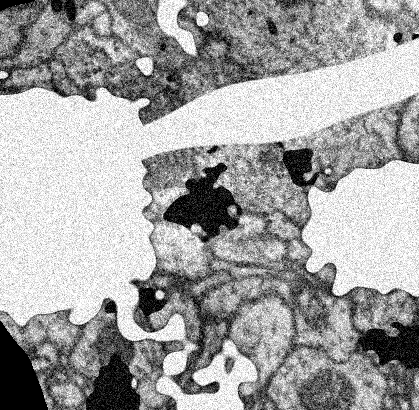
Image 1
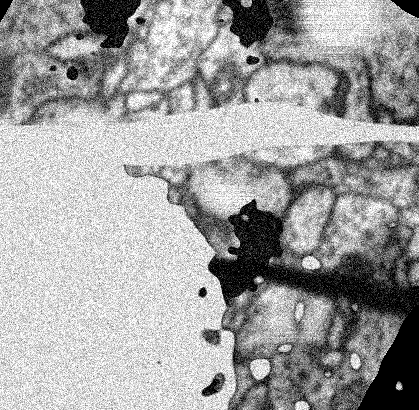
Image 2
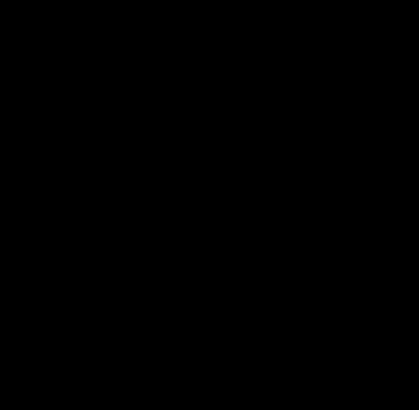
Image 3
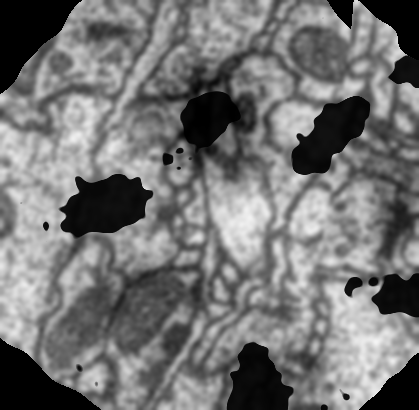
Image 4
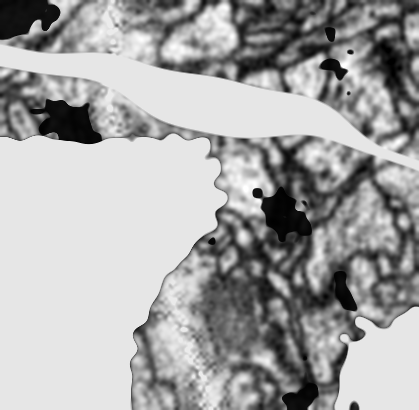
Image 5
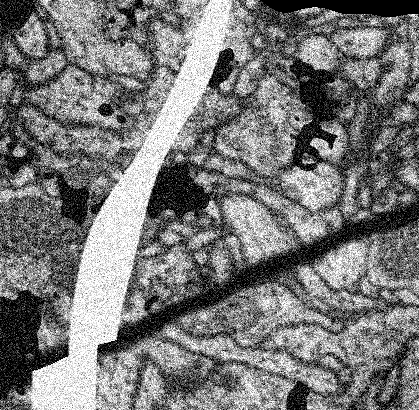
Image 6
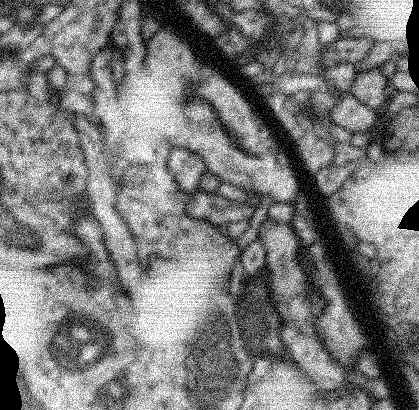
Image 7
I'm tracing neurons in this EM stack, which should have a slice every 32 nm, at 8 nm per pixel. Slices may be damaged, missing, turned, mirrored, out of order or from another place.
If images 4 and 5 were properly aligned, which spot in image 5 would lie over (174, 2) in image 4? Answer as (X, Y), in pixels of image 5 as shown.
(15, 96)

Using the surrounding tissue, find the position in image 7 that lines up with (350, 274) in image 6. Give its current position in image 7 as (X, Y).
(160, 39)

